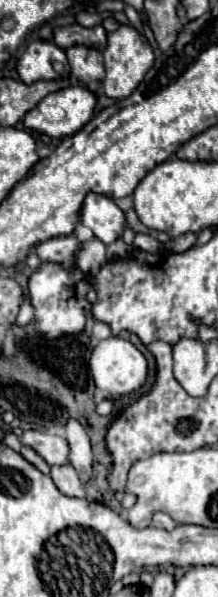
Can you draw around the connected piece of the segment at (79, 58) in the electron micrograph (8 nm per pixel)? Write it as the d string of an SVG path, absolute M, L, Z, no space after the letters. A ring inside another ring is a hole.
M72 45L66 49L66 57L72 69L72 75L80 79L82 83L88 83L86 87L96 93L104 79L104 63L102 53L98 49L86 47L86 45Z

